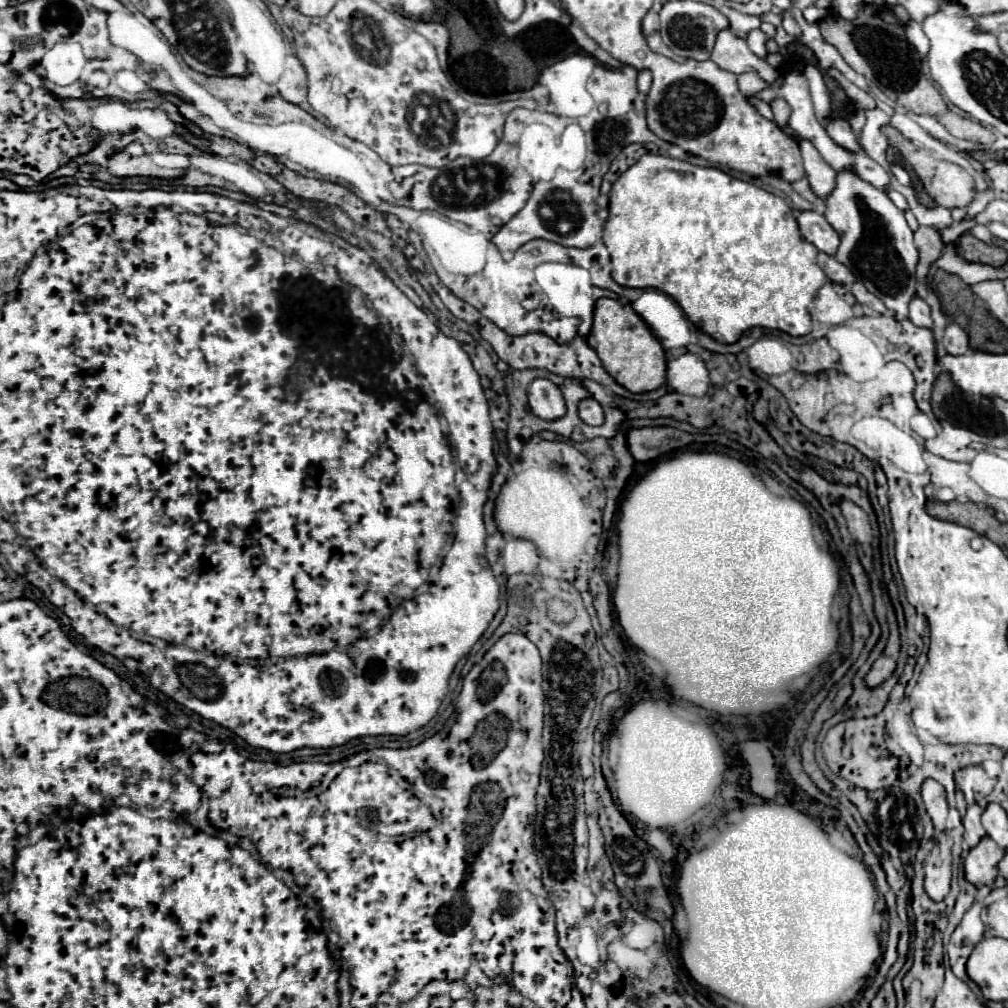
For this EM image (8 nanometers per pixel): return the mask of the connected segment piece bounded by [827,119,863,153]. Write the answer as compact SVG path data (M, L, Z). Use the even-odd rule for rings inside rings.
M833 119L831 125L827 125L827 133L829 133L829 137L831 137L839 147L843 147L843 149L847 149L847 151L857 153L857 151L863 149L861 143L859 143L857 137L855 137L851 125L849 125L845 119Z

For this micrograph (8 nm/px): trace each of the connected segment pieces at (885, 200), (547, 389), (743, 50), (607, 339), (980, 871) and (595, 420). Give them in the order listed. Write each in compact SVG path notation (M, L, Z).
M851 169L837 173L835 189L825 205L825 219L841 237L835 259L849 267L857 281L877 295L887 309L895 311L899 321L907 319L907 305L915 295L915 267L919 253L913 245L913 231L909 229L905 215L893 205L887 193L859 179Z
M535 379L527 387L529 407L541 419L559 419L563 417L563 395L559 395L559 387L555 387L549 379Z
M729 29L721 31L717 35L715 47L711 51L711 61L715 61L721 69L731 71L731 73L757 73L763 81L773 83L779 77L779 71L773 69L771 65L767 65L767 61L759 59L745 43L745 39L739 39L735 35L731 35Z
M597 299L595 305L595 317L593 317L593 347L599 353L599 359L607 373L625 389L631 393L645 393L659 389L665 383L665 371L667 371L667 355L659 339L655 339L655 333L639 315L635 315L633 307L629 305L629 311L625 303L619 299Z
M983 837L965 859L965 879L975 887L993 885L997 877L997 863L1003 859L1005 849L999 847L991 837Z
M583 399L579 403L579 417L587 425L599 425L603 423L603 409L599 407L599 403L595 403L595 399Z

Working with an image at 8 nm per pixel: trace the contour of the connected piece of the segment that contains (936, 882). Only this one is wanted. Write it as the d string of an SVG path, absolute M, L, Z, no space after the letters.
M939 833L939 845L925 859L925 891L933 901L943 901L951 889L951 839Z

